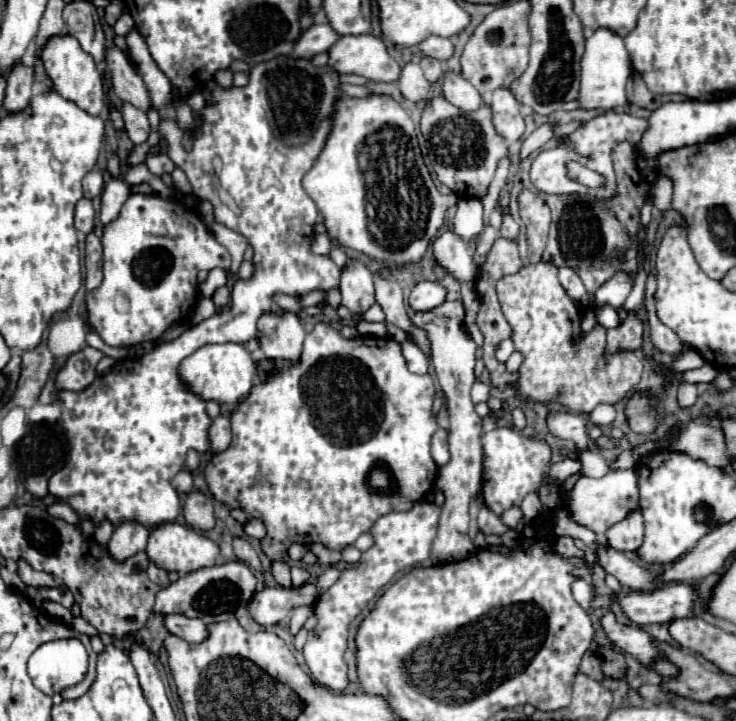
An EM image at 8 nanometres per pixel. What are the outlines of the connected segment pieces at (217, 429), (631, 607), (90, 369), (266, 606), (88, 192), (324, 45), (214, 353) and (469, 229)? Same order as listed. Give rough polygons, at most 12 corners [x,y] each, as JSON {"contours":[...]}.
{"contours":[[[215,417],[209,427],[209,451],[231,443],[231,423]],[[685,583],[653,593],[615,595],[637,625],[689,617],[695,591]],[[85,347],[55,375],[55,387],[81,391],[97,377],[103,353]],[[265,587],[249,601],[253,619],[263,627],[291,613],[291,591]],[[93,169],[83,177],[83,197],[103,191],[103,175]],[[315,23],[297,39],[289,57],[327,51],[339,35]],[[239,343],[203,345],[181,361],[191,393],[239,403],[255,361]],[[461,199],[453,233],[471,243],[483,231],[481,199]]]}

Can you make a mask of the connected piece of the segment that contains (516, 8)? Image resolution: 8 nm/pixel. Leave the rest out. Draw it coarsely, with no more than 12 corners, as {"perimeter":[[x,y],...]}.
{"perimeter":[[527,1],[483,19],[461,55],[461,75],[493,93],[527,69]]}

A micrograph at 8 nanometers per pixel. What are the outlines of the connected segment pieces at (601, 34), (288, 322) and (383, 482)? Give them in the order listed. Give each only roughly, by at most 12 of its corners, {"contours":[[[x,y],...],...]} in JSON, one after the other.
{"contours":[[[611,29],[581,59],[579,109],[625,109],[631,59]],[[263,313],[257,337],[267,359],[299,361],[297,313]],[[383,467],[371,473],[373,489],[387,489],[391,477]]]}

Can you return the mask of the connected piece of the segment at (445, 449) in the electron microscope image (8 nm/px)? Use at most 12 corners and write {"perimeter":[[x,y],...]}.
{"perimeter":[[437,429],[431,457],[443,467],[449,461],[447,431]]}

